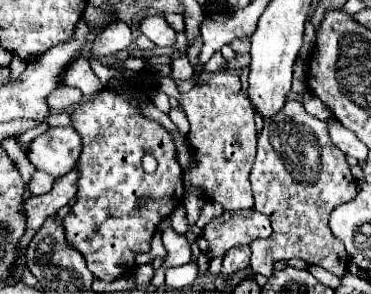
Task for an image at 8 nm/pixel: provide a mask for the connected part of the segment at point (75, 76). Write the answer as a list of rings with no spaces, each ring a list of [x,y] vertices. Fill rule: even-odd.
[[[77,56],[63,72],[61,76],[61,84],[65,86],[73,86],[73,88],[79,88],[85,96],[93,96],[95,92],[99,92],[103,86],[99,82],[99,78],[93,74],[91,66],[91,56]]]

